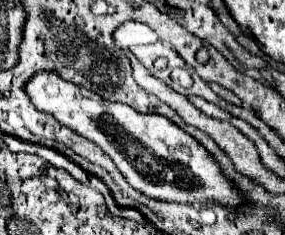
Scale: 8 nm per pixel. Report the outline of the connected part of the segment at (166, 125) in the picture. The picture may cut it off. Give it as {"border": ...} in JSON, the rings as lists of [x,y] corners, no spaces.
{"border":[[[51,70],[33,74],[33,78],[25,82],[23,90],[39,112],[53,116],[65,128],[97,144],[115,162],[125,180],[141,194],[161,202],[177,202],[189,206],[217,204],[237,214],[243,212],[247,204],[245,194],[235,188],[233,180],[223,174],[223,168],[217,166],[213,158],[209,158],[209,152],[191,134],[185,134],[185,130],[175,126],[169,118],[157,114],[141,114],[131,106],[103,100],[99,94],[83,86],[65,82]]]}

